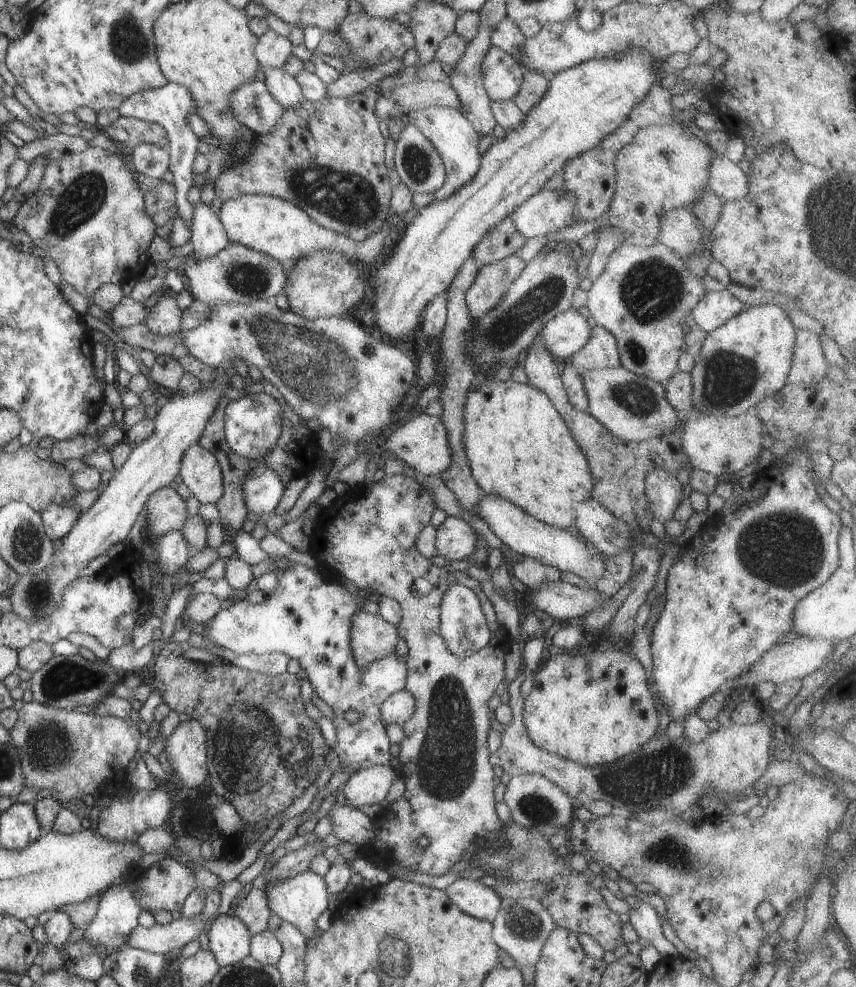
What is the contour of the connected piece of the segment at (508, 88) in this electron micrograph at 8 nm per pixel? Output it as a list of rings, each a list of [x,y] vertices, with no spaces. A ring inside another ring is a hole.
[[[491,47],[480,64],[482,85],[491,101],[511,101],[522,83],[524,68],[506,52]]]

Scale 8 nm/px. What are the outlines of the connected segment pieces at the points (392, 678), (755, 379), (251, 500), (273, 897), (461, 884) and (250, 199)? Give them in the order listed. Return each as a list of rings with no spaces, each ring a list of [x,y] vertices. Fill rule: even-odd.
[[[293,561],[287,563],[285,569],[273,568],[273,571],[277,579],[275,587],[273,592],[265,595],[262,602],[252,604],[246,600],[234,601],[226,609],[220,608],[211,620],[207,620],[201,636],[216,646],[228,648],[235,654],[263,654],[277,651],[296,658],[300,668],[305,670],[314,694],[333,711],[334,719],[331,722],[335,726],[336,742],[332,750],[338,756],[341,766],[350,766],[354,769],[353,772],[373,765],[391,767],[389,765],[391,742],[386,735],[386,726],[380,720],[380,708],[387,696],[404,688],[407,674],[406,664],[397,659],[395,654],[391,654],[373,661],[367,665],[366,669],[360,671],[354,663],[354,656],[350,649],[352,617],[361,611],[365,600],[373,601],[380,594],[371,589],[363,589],[361,595],[356,596],[355,593],[345,589],[343,581],[340,583],[340,580],[327,575],[318,568],[307,568]],[[319,656],[324,658],[324,662],[317,662]],[[350,709],[360,712],[360,717],[356,721],[345,720],[344,712]]]
[[[764,304],[746,307],[719,328],[706,333],[699,352],[693,357],[693,367],[689,372],[692,384],[689,410],[712,417],[737,416],[752,411],[760,400],[775,394],[786,384],[786,374],[794,349],[795,331],[782,307]]]
[[[263,465],[250,470],[242,482],[244,506],[247,511],[267,517],[277,506],[284,486],[269,467]]]
[[[309,870],[292,877],[267,880],[264,895],[271,914],[277,914],[282,921],[289,921],[302,934],[305,940],[313,941],[322,933],[315,927],[315,919],[326,910],[332,908],[323,877]]]
[[[455,879],[445,889],[447,898],[467,916],[490,923],[500,909],[500,898],[477,880]]]
[[[239,195],[224,200],[218,211],[218,219],[229,241],[262,252],[280,263],[294,262],[315,249],[331,249],[343,253],[351,262],[366,270],[374,262],[381,248],[389,244],[389,236],[397,225],[395,217],[387,218],[385,224],[362,241],[350,238],[315,224],[301,208],[271,195]]]

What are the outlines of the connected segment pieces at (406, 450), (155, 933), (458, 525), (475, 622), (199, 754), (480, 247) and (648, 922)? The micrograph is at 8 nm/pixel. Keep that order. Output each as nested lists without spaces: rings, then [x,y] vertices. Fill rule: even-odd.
[[[414,413],[409,420],[395,431],[386,435],[380,443],[380,451],[390,452],[404,464],[413,468],[415,474],[435,475],[448,467],[450,463],[450,449],[446,444],[446,431],[440,418],[427,416],[425,413]]]
[[[201,913],[192,919],[182,916],[168,925],[155,924],[149,928],[137,925],[128,932],[123,944],[134,949],[168,956],[171,950],[181,948],[196,935],[198,936],[200,926],[202,926],[200,918]]]
[[[446,516],[436,528],[436,554],[447,560],[463,560],[475,550],[476,533],[462,519]]]
[[[449,585],[439,604],[439,635],[446,650],[458,658],[471,656],[488,643],[490,631],[486,618],[481,612],[478,598],[463,585]]]
[[[195,719],[179,721],[166,738],[164,750],[173,774],[185,786],[195,788],[207,778],[205,731]]]
[[[507,216],[491,227],[491,230],[474,246],[470,256],[479,268],[513,255],[526,241],[527,239],[517,232],[511,217]]]
[[[639,900],[636,905],[630,908],[628,922],[636,934],[653,945],[662,957],[679,956],[677,950],[663,937],[659,918],[650,905]]]

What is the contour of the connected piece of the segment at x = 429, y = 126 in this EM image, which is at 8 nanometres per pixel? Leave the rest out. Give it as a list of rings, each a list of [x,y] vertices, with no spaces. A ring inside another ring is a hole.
[[[423,107],[407,113],[409,122],[425,138],[428,138],[435,150],[440,154],[442,165],[444,166],[443,184],[435,190],[433,201],[441,200],[451,196],[453,192],[459,190],[462,184],[465,184],[479,166],[480,154],[477,149],[479,140],[478,132],[473,125],[457,109],[449,107]]]

